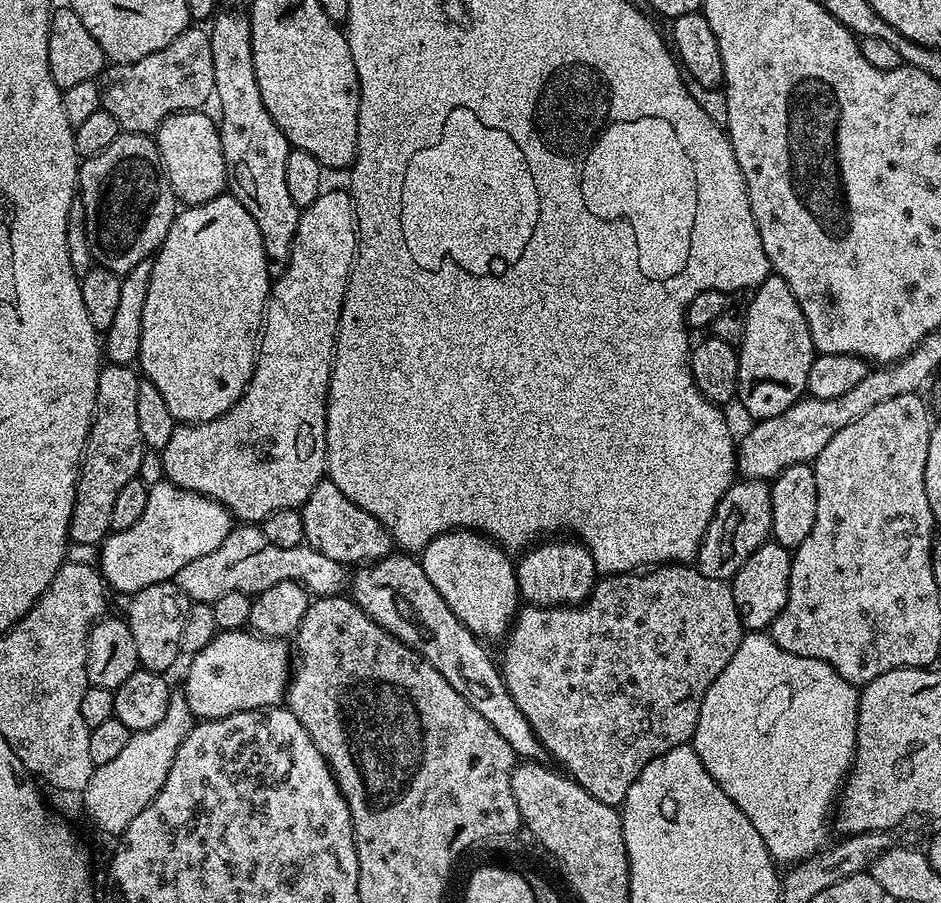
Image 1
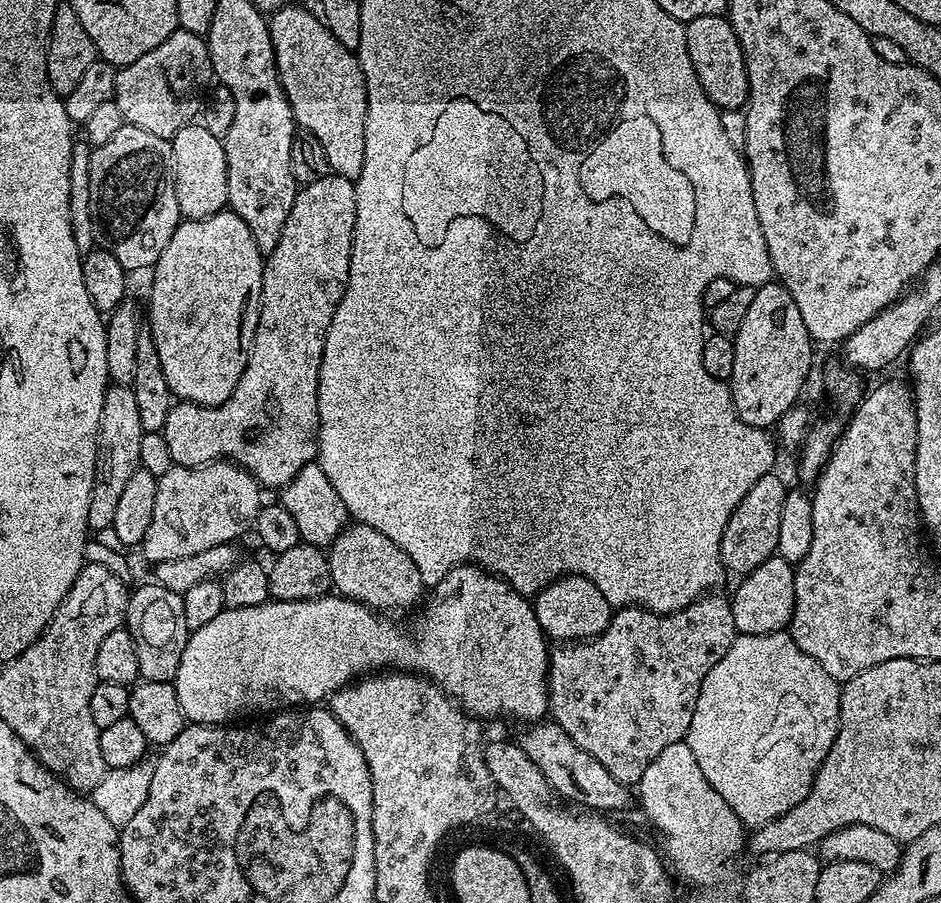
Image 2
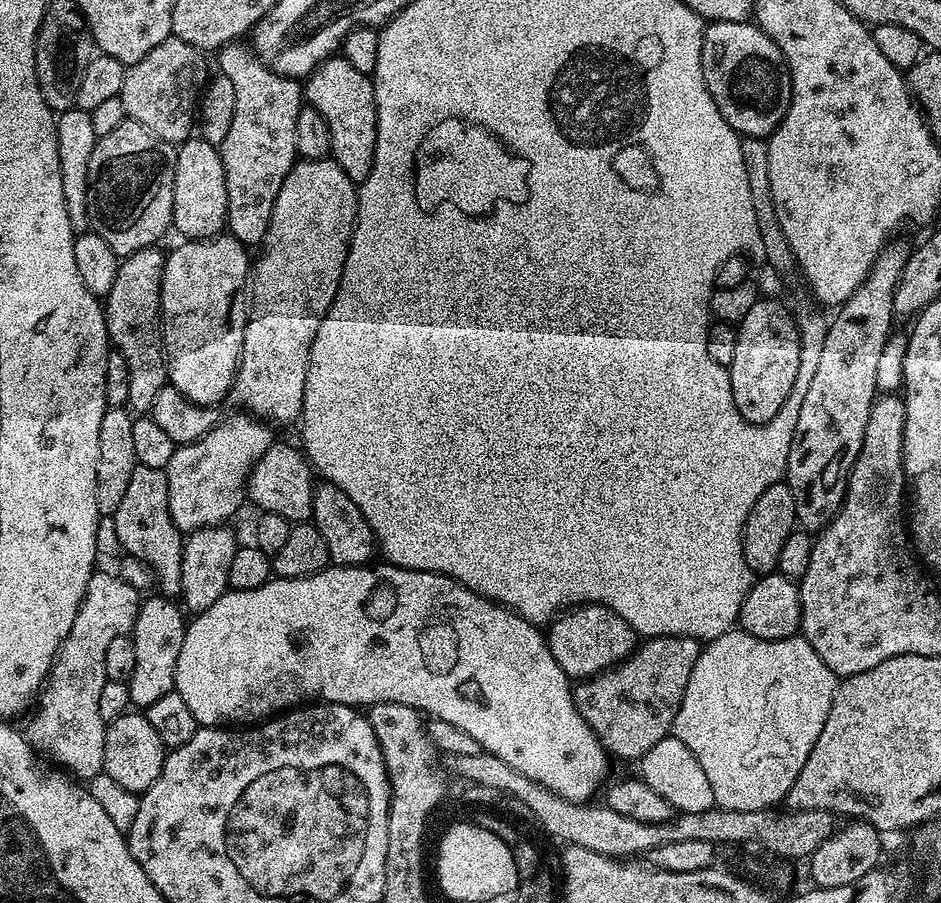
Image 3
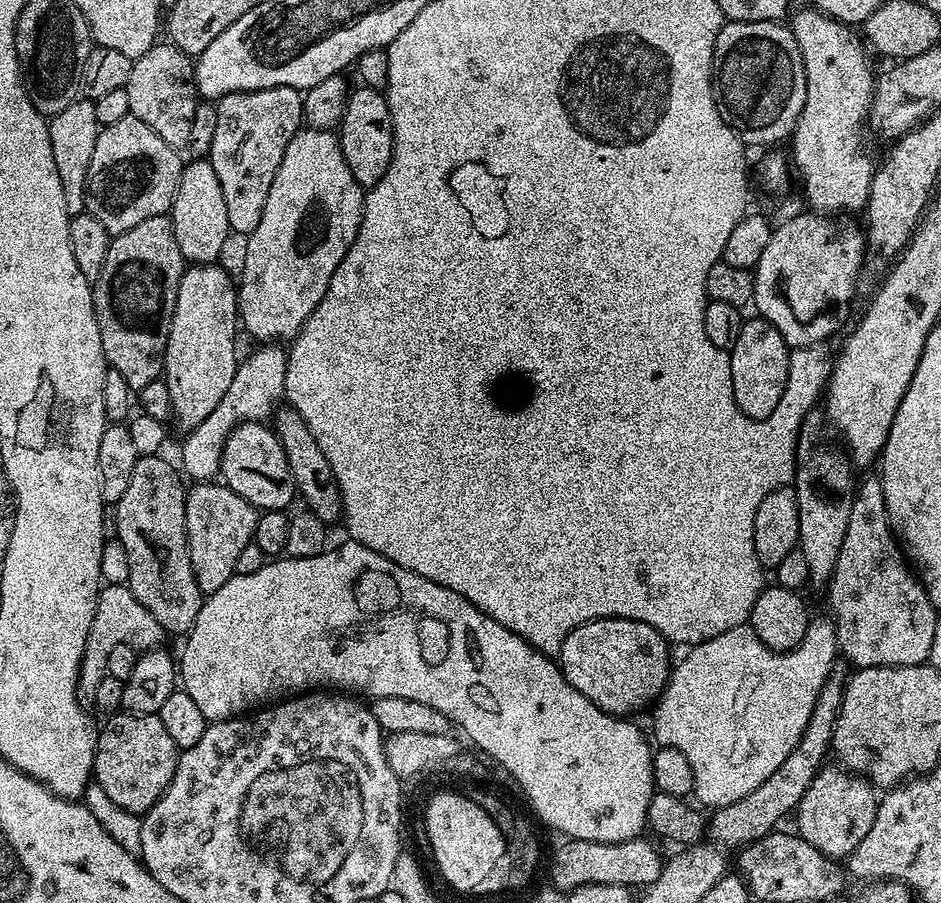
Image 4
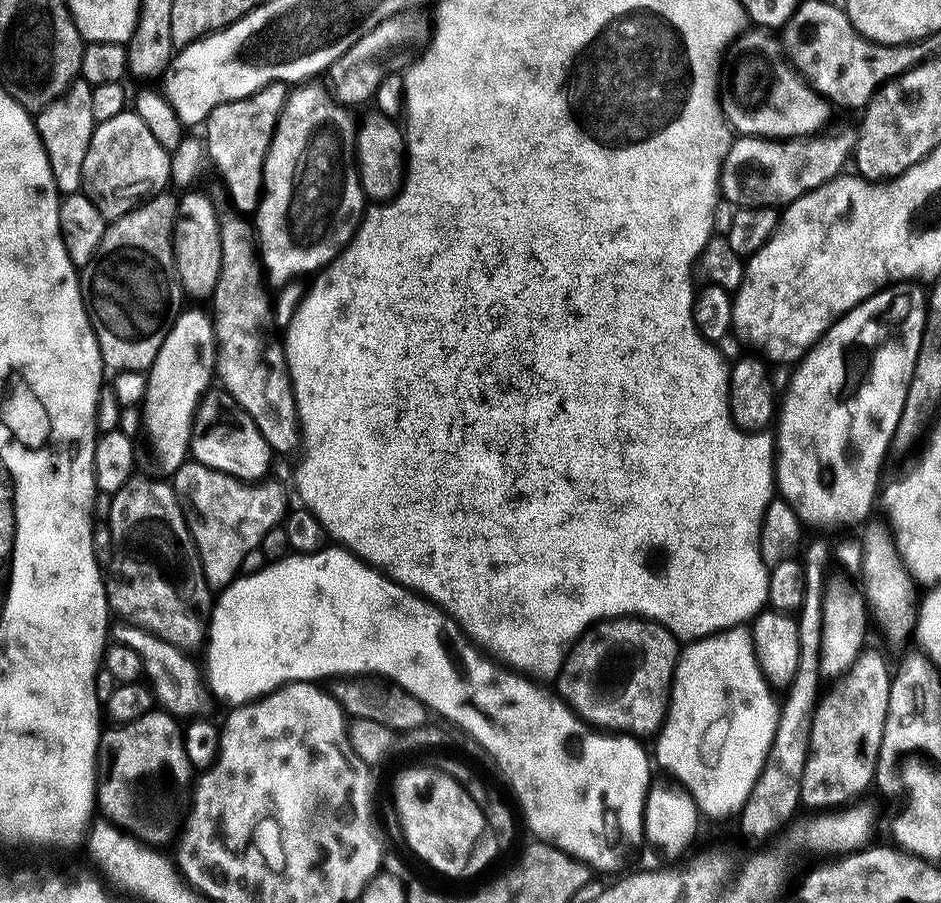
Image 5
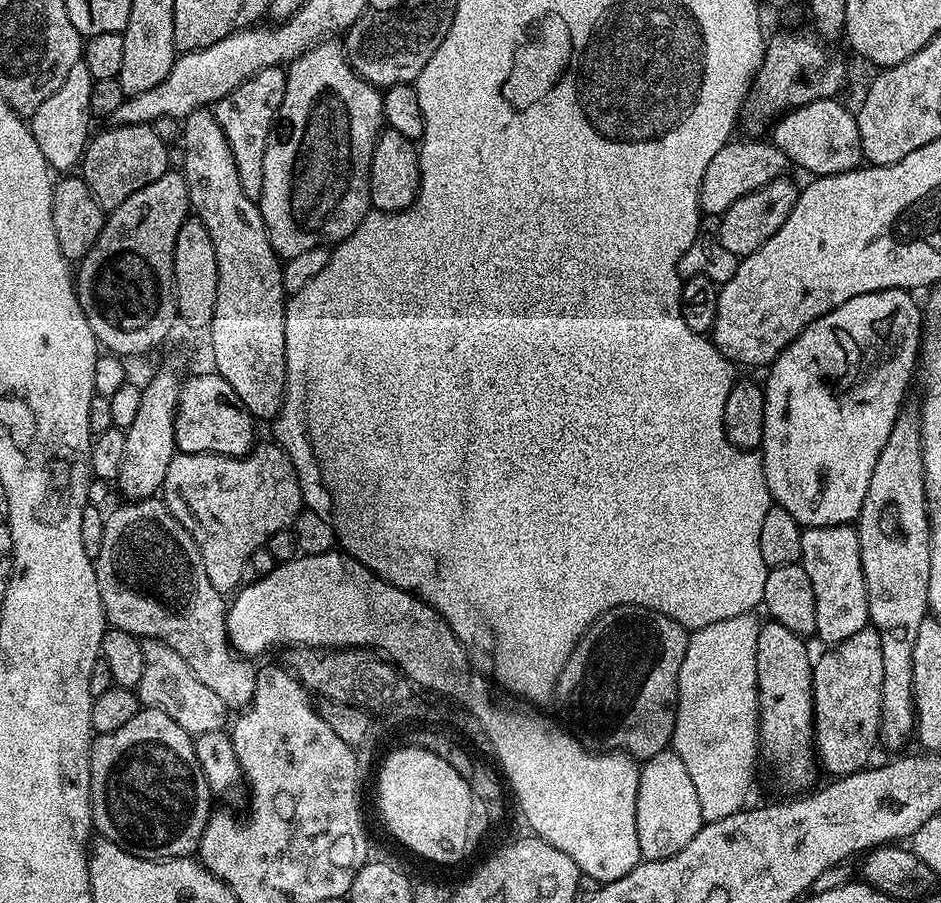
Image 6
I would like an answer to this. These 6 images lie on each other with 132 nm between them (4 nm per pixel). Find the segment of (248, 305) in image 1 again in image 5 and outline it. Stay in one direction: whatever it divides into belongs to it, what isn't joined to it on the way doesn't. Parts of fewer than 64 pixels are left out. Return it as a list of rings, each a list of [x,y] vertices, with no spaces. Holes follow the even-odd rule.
[[[181,311],[146,375],[148,385],[142,401],[142,428],[146,436],[148,432],[157,466],[167,474],[174,474],[189,459],[196,407],[207,393],[204,391],[208,383],[216,376],[216,330],[211,315],[207,311]]]

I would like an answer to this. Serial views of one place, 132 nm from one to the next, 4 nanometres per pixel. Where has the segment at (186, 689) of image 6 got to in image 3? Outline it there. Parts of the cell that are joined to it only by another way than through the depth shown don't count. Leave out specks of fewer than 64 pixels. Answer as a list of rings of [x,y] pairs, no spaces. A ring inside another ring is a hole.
[[[100,571],[92,573],[74,624],[70,626],[70,634],[66,634],[56,651],[52,670],[38,693],[34,711],[27,717],[29,720],[26,727],[28,742],[37,753],[43,754],[53,765],[67,770],[73,777],[84,782],[92,781],[104,771],[106,722],[102,714],[90,710],[90,698],[96,697],[108,679],[106,649],[112,639],[131,633],[142,603],[142,594],[134,590],[130,582],[126,582],[115,571]]]

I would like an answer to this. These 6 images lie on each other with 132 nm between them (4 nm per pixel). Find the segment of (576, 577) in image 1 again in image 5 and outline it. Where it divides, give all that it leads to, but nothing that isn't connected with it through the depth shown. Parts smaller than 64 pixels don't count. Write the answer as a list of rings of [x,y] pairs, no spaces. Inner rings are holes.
[[[622,616],[619,618],[609,618],[601,620],[592,625],[575,644],[572,645],[568,656],[564,659],[564,665],[559,676],[554,681],[555,691],[561,700],[580,717],[581,720],[589,725],[595,726],[600,730],[607,730],[612,734],[631,734],[637,738],[651,737],[653,734],[659,733],[664,726],[664,718],[668,715],[668,698],[672,694],[672,675],[676,669],[676,658],[678,655],[678,641],[673,636],[672,631],[662,627],[661,624],[654,620],[646,620],[643,618],[633,618],[631,616]]]

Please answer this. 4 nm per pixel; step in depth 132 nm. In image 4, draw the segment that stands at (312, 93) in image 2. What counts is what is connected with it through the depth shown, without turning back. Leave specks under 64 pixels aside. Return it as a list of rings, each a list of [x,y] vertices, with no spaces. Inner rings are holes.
[[[355,88],[348,94],[344,104],[344,114],[340,118],[338,129],[340,149],[350,166],[350,174],[361,188],[374,187],[386,174],[392,161],[392,116],[388,112],[388,97],[376,88]]]

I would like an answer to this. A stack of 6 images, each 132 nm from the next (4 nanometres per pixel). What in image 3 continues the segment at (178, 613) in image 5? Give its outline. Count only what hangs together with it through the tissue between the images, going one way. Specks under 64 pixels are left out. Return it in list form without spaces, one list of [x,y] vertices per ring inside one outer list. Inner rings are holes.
[[[137,464],[130,478],[130,486],[126,486],[126,494],[122,494],[122,502],[118,502],[110,520],[116,527],[117,542],[125,548],[123,551],[148,564],[163,595],[179,597],[185,537],[174,526],[174,518],[170,518],[167,471]]]

